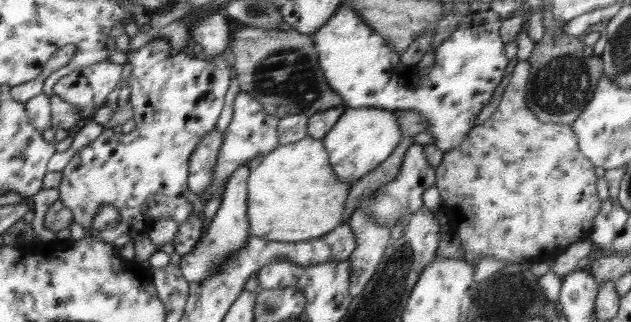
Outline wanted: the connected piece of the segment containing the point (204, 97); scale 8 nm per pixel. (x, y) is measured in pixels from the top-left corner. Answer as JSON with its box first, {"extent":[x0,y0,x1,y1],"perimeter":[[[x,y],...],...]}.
{"extent":[60,37,232,244],"perimeter":[[[158,37],[129,53],[128,61],[134,66],[129,84],[137,90],[137,134],[106,129],[91,146],[75,154],[64,171],[60,200],[74,211],[76,222],[86,230],[92,228],[101,206],[115,205],[119,209],[122,225],[92,232],[111,244],[121,236],[135,240],[148,235],[160,219],[171,218],[179,225],[194,214],[185,198],[192,155],[201,140],[215,130],[232,69],[223,64],[223,70],[215,70],[205,58],[195,62],[184,50],[173,56],[171,49],[167,37]]]}

